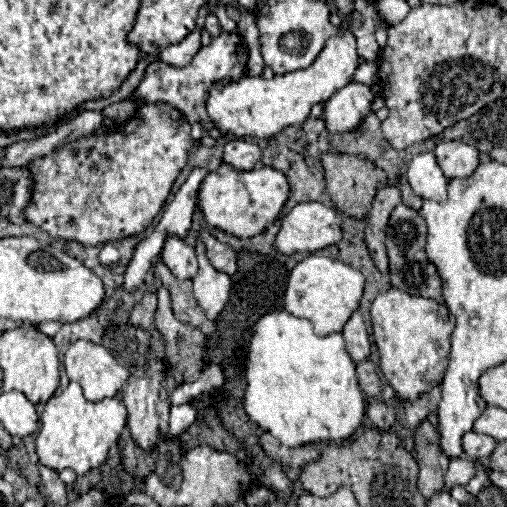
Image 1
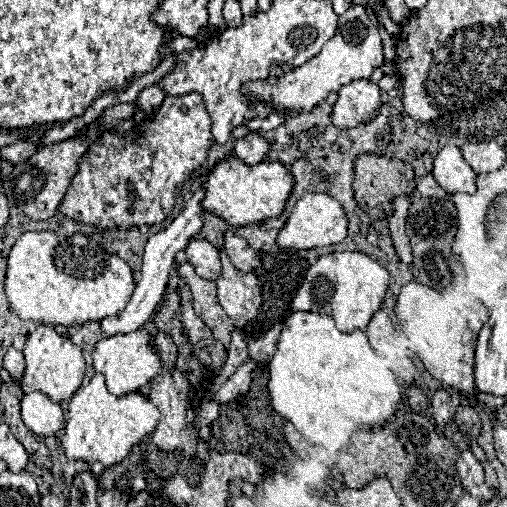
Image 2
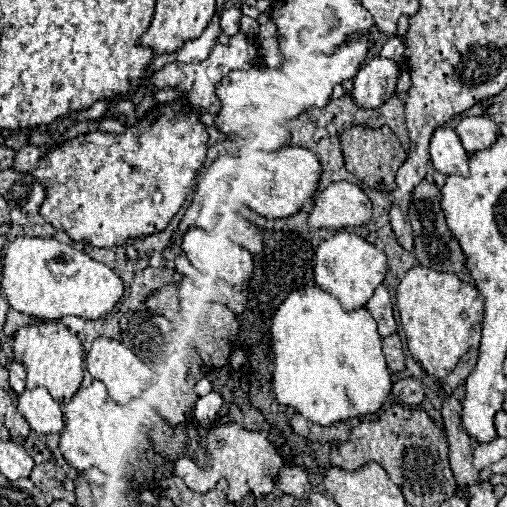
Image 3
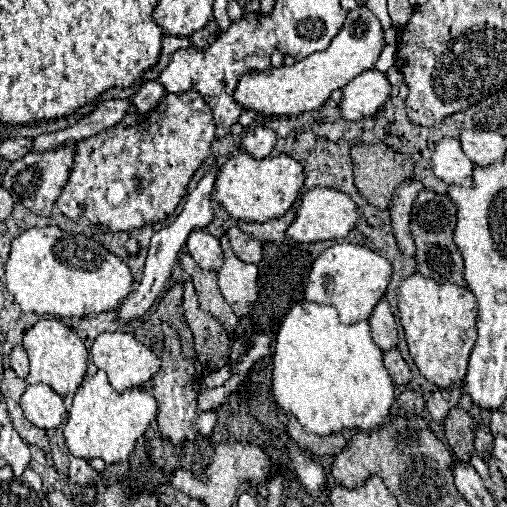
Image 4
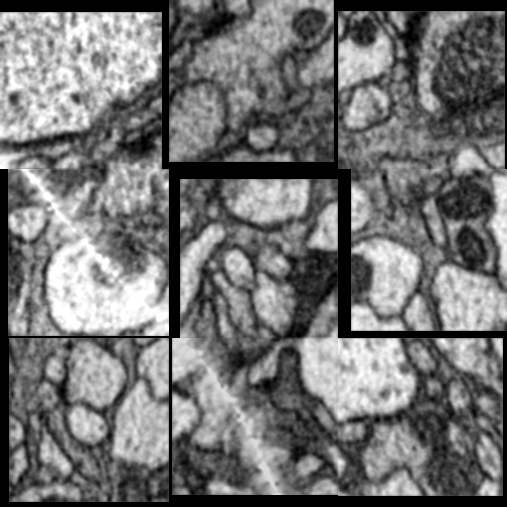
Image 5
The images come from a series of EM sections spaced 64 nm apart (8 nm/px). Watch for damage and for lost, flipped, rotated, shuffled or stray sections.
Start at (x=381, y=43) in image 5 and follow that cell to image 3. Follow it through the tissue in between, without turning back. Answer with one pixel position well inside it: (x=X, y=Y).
(x=263, y=101)

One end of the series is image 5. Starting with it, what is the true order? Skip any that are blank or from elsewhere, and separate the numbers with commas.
5, 2, 4, 1, 3

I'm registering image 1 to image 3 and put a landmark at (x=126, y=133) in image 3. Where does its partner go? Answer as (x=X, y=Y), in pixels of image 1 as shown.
(x=107, y=137)

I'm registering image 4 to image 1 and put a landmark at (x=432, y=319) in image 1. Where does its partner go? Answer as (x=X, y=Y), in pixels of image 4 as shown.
(x=457, y=302)

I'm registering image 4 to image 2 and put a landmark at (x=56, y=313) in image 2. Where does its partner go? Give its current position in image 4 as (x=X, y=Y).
(x=60, y=308)

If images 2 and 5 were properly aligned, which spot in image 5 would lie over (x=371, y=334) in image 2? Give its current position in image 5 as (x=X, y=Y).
(x=406, y=315)

